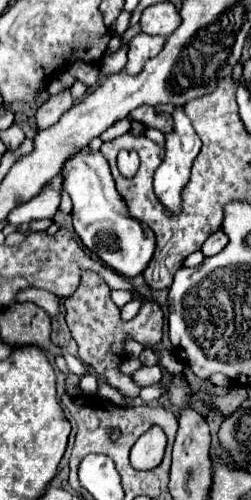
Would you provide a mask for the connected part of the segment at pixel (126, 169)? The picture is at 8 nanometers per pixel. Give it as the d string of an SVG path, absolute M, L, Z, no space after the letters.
M121 151L117 156L118 169L126 177L133 177L139 165L139 156L135 151Z

